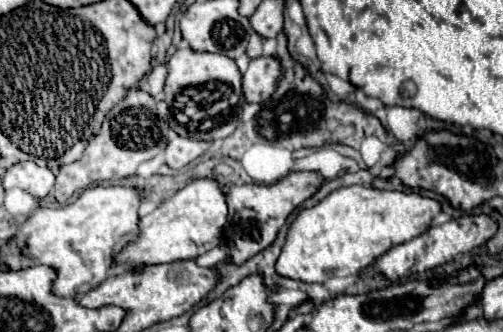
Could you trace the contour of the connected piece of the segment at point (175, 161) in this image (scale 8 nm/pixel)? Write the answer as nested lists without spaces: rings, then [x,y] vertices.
[[[176,136],[174,140],[168,142],[166,164],[170,168],[184,168],[186,164],[190,164],[198,156],[202,156],[210,146],[212,146],[212,142],[200,142],[200,140],[190,140],[190,138]]]

